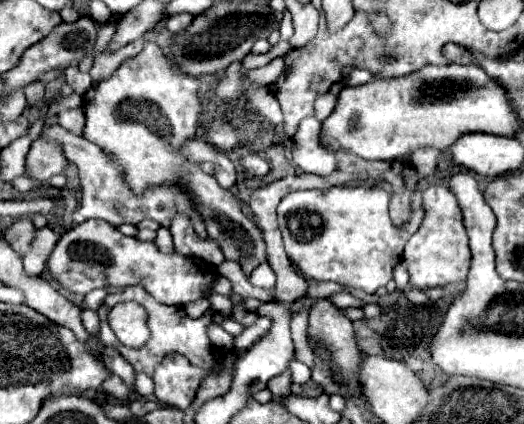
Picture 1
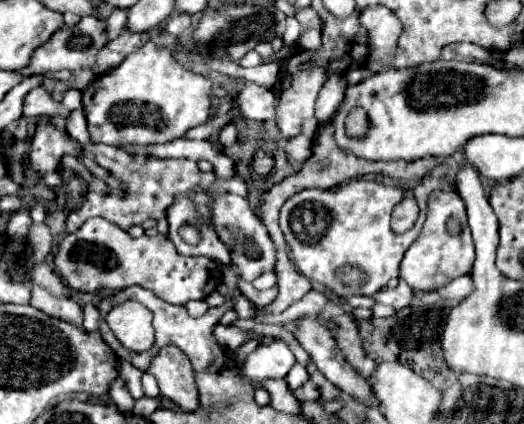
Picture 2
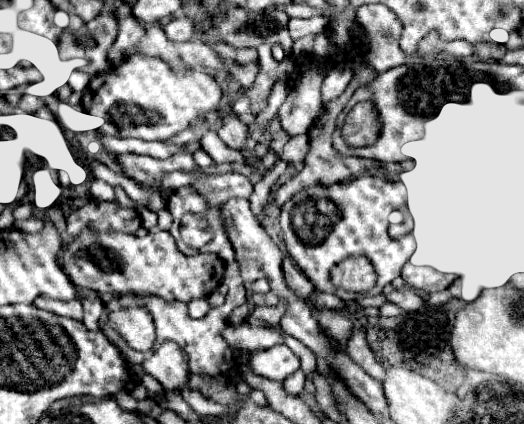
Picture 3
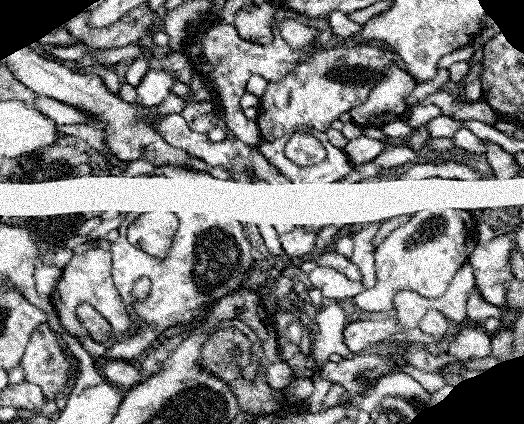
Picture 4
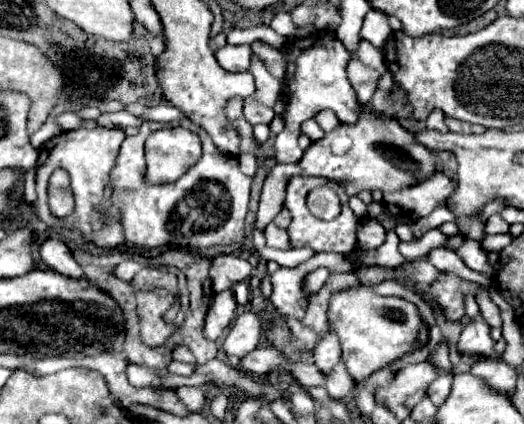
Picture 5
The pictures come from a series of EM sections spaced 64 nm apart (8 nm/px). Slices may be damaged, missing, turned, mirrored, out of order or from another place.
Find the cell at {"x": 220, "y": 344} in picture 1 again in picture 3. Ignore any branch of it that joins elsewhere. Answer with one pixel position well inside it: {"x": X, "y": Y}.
{"x": 243, "y": 337}

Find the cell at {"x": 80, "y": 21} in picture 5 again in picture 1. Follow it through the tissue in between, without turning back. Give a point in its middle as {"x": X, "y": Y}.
{"x": 398, "y": 397}

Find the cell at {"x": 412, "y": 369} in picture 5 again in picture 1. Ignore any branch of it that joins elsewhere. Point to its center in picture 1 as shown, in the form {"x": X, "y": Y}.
{"x": 67, "y": 45}

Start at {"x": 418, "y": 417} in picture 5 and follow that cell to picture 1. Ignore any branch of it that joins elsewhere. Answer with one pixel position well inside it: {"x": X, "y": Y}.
{"x": 55, "y": 0}

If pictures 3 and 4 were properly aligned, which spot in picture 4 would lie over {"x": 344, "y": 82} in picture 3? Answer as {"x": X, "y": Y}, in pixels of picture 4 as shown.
{"x": 269, "y": 373}

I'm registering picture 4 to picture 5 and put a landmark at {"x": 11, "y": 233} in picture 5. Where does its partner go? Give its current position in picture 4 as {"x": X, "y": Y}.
{"x": 76, "y": 387}

